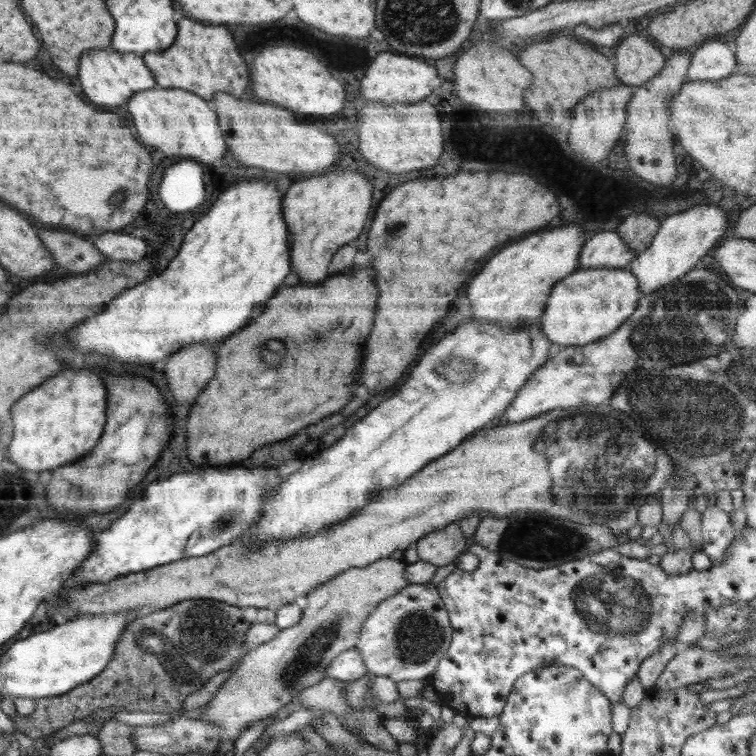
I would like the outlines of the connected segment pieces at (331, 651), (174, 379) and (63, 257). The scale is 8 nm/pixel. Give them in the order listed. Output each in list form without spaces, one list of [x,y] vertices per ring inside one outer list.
[[[388,557],[363,567],[346,569],[330,578],[326,583],[315,586],[315,589],[312,589],[306,596],[308,607],[303,610],[303,616],[298,625],[292,626],[290,629],[282,629],[276,638],[244,655],[239,666],[218,688],[198,719],[218,724],[223,729],[221,743],[232,741],[232,739],[236,741],[238,736],[254,722],[272,716],[280,707],[286,705],[288,701],[292,701],[294,695],[298,695],[302,689],[322,681],[323,674],[330,662],[334,661],[338,654],[354,648],[357,643],[356,636],[359,635],[362,624],[369,615],[386,598],[394,597],[410,585],[404,576],[406,566],[407,563],[403,559],[396,560]]]
[[[218,343],[184,346],[168,357],[162,372],[168,382],[170,394],[177,405],[192,404],[196,400],[202,388],[205,388],[205,384],[214,376],[216,357],[218,357]]]
[[[40,226],[38,230],[41,241],[49,248],[50,254],[60,268],[67,268],[73,274],[87,274],[92,270],[98,270],[106,256],[100,253],[91,242],[78,238],[80,234],[64,234],[56,228]]]

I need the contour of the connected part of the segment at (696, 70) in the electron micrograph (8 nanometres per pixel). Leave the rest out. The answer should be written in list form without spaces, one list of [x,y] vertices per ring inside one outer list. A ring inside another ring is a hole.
[[[722,38],[709,39],[690,55],[687,81],[717,81],[733,74],[738,63]]]

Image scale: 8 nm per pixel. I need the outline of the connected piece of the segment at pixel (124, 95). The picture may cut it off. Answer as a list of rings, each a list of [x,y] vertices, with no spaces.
[[[111,48],[89,50],[80,64],[80,86],[84,96],[90,98],[96,106],[122,106],[138,92],[152,90],[156,81],[152,71],[142,57],[135,53],[119,53]]]

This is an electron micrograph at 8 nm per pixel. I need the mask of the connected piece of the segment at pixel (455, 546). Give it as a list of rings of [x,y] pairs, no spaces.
[[[452,522],[418,539],[415,549],[420,561],[432,563],[437,567],[446,566],[456,562],[464,552],[467,539],[459,523]]]

